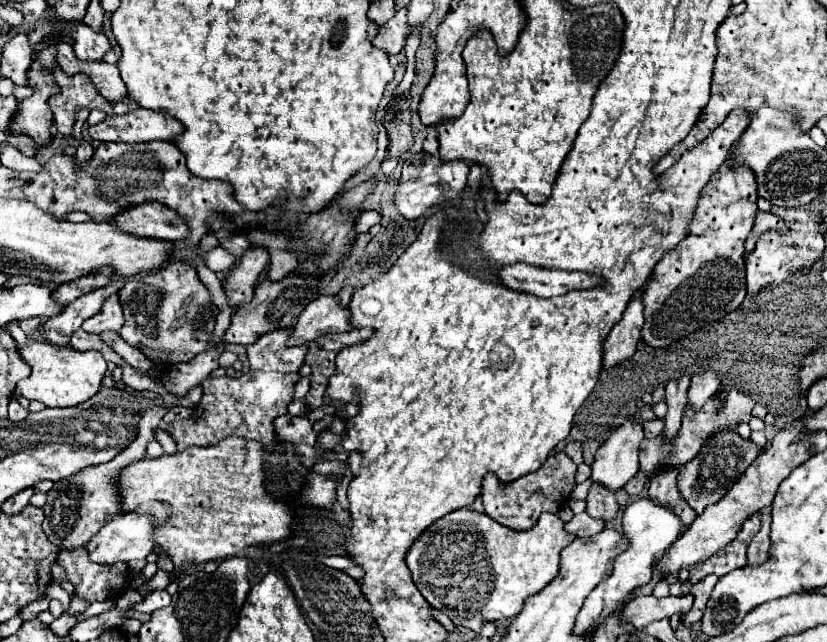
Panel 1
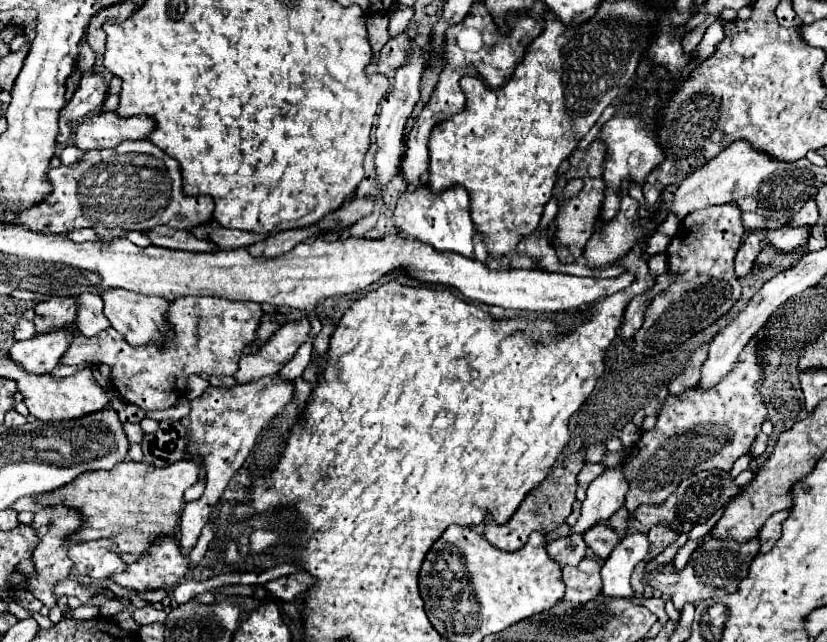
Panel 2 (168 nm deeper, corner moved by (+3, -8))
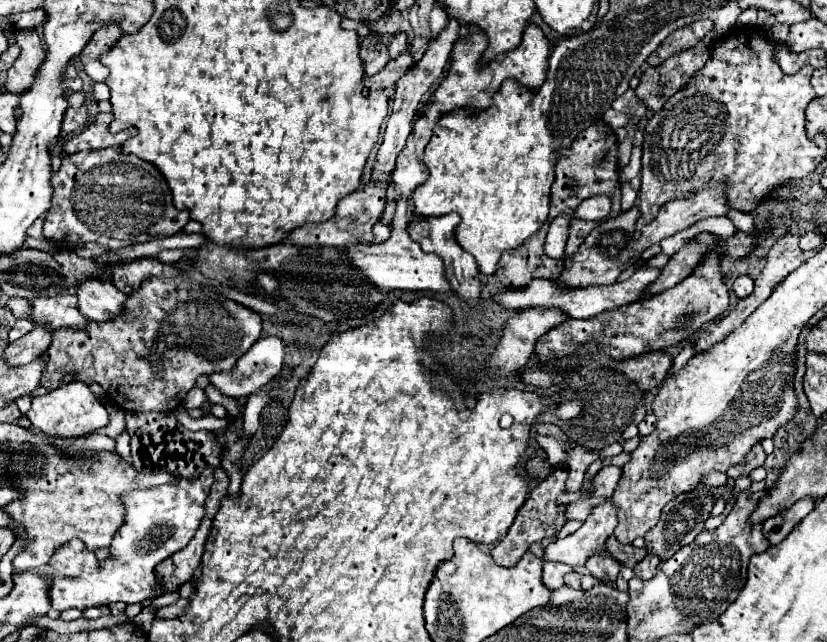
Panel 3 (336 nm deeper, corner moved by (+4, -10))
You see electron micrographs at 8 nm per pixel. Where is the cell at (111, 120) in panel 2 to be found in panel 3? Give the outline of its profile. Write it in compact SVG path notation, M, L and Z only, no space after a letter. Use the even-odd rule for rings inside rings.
M96 114L92 124L88 124L78 136L74 136L62 144L64 154L74 154L80 150L102 150L102 148L122 146L130 136L136 134L136 128L128 128L120 134L112 134L112 132L108 132L110 122L112 122L110 114Z

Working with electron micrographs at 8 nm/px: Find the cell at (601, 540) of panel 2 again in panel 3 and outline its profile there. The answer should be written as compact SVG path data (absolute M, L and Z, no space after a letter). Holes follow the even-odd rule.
M604 552L604 556L592 556L592 560L588 560L588 564L586 564L586 570L598 580L614 582L620 572L620 562L612 554Z

